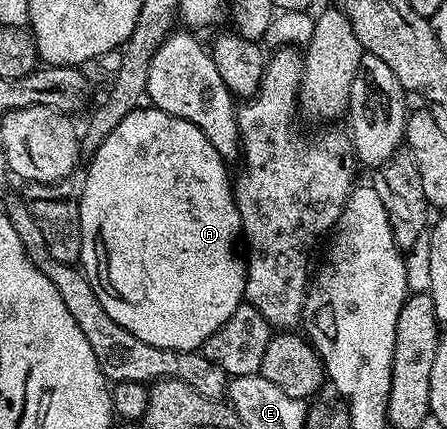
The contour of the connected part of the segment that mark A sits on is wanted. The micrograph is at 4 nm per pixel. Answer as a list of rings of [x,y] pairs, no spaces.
[[[138,108],[125,116],[107,140],[99,146],[88,161],[89,171],[85,174],[85,187],[79,190],[81,204],[81,260],[80,269],[91,284],[103,312],[115,320],[131,336],[143,340],[160,350],[187,350],[197,352],[204,347],[205,341],[224,324],[242,305],[245,297],[245,268],[239,257],[239,235],[241,234],[241,217],[237,211],[237,201],[233,199],[233,182],[231,170],[225,159],[215,152],[215,144],[187,120],[179,120],[167,112],[156,108]]]

